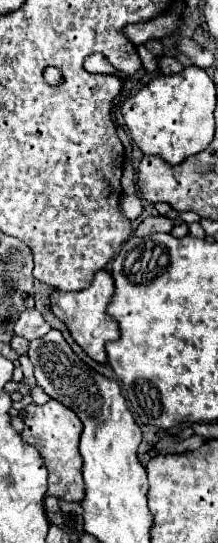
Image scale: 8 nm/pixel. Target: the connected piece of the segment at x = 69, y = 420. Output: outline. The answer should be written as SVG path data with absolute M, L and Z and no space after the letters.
M50 399L44 405L30 403L26 407L26 427L22 431L22 439L38 449L48 469L48 495L62 497L64 501L80 501L84 493L82 481L82 457L78 453L78 441L82 433L82 423L76 413L56 399Z

